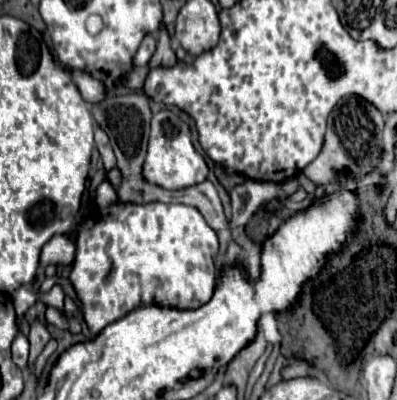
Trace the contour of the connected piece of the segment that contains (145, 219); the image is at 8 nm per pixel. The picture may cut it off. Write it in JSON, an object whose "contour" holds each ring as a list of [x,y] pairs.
{"contour":[[[112,204],[112,212],[90,214],[76,236],[76,258],[72,262],[70,284],[82,304],[82,316],[88,330],[96,336],[108,324],[120,320],[128,312],[148,304],[160,304],[166,308],[194,310],[204,306],[216,288],[216,264],[218,236],[208,226],[198,208],[186,204]]]}

